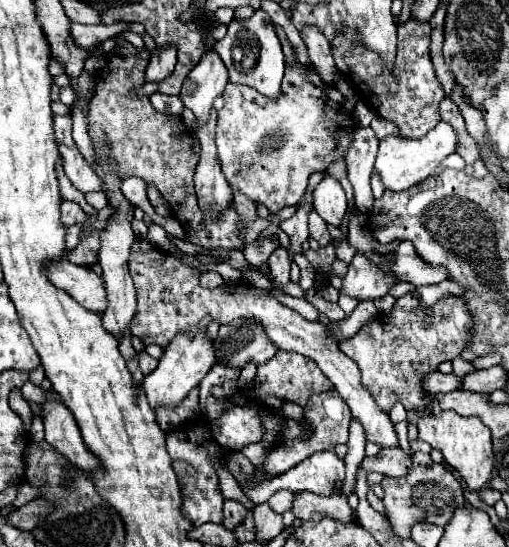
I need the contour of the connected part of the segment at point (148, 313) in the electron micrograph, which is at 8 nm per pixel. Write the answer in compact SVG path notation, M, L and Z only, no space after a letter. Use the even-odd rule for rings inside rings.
M141 240L141 246L135 242L133 248L131 248L131 256L129 256L129 272L131 272L131 278L133 278L133 284L135 284L135 290L137 290L137 314L131 321L131 334L141 338L145 344L159 344L159 346L167 346L173 336L177 332L185 332L185 328L191 328L191 326L201 326L205 328L211 320L219 320L221 324L229 324L231 320L235 318L255 318L257 322L261 322L269 334L269 338L275 342L277 348L281 350L293 350L293 352L299 352L303 356L309 356L317 362L317 366L321 368L321 372L333 382L335 390L341 394L341 398L347 402L347 406L351 408L351 414L357 422L361 422L363 430L365 430L365 438L367 442L373 442L381 448L397 448L399 442L397 442L397 434L395 434L395 426L393 422L389 420L389 414L385 414L377 402L371 398L369 390L361 384L361 376L359 376L359 370L357 370L357 364L353 360L349 360L341 348L339 348L339 342L333 340L329 336L329 330L323 322L309 322L305 320L301 314L297 314L295 310L279 304L275 298L267 296L265 290L259 290L259 288L253 288L253 286L247 286L247 284L223 284L219 288L213 288L213 290L207 290L207 288L201 288L199 286L199 272L189 268L189 266L183 266L175 256L155 248L151 242L145 242Z

